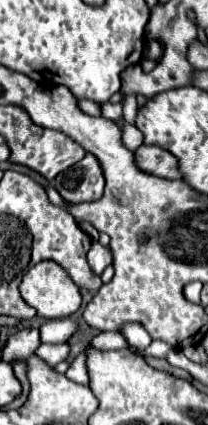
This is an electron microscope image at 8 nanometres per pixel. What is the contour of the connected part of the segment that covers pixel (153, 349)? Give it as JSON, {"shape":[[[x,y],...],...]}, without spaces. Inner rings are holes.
{"shape":[[[154,339],[154,341],[150,343],[150,347],[147,347],[146,349],[140,352],[132,348],[132,351],[140,356],[165,358],[166,353],[168,353],[168,351],[172,351],[172,345],[170,345],[170,343],[166,343],[166,341],[160,341],[160,339]]]}

